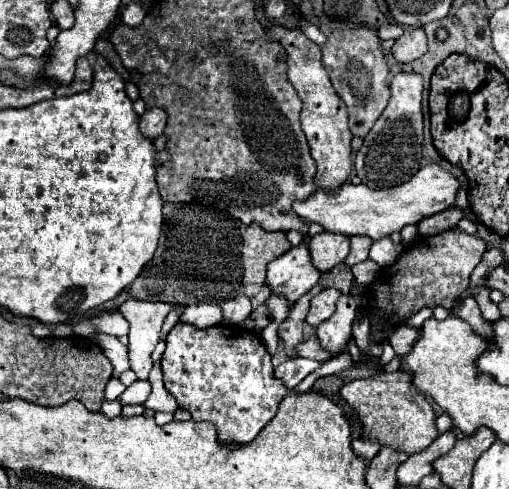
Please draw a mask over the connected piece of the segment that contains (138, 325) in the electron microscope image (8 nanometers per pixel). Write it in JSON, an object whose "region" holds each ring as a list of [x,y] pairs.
{"region":[[[125,301],[117,311],[129,321],[129,351],[131,351],[131,369],[137,379],[147,379],[151,371],[151,351],[155,341],[159,341],[161,327],[169,315],[169,303],[149,303],[149,301]]]}

